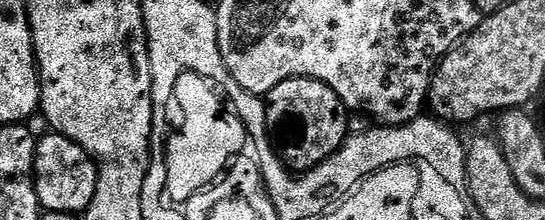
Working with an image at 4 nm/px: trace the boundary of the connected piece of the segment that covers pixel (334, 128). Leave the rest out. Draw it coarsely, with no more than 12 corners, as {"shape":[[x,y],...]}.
{"shape":[[291,78],[264,120],[292,172],[350,137],[350,111],[326,84]]}

